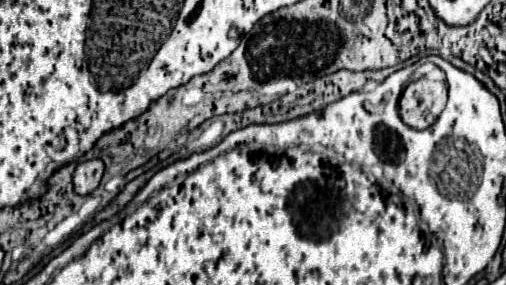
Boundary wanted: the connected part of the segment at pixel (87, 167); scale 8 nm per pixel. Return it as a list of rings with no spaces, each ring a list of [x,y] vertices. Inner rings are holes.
[[[100,159],[78,163],[72,175],[74,191],[78,195],[90,195],[100,185],[102,175],[104,175],[104,163],[100,163]]]

